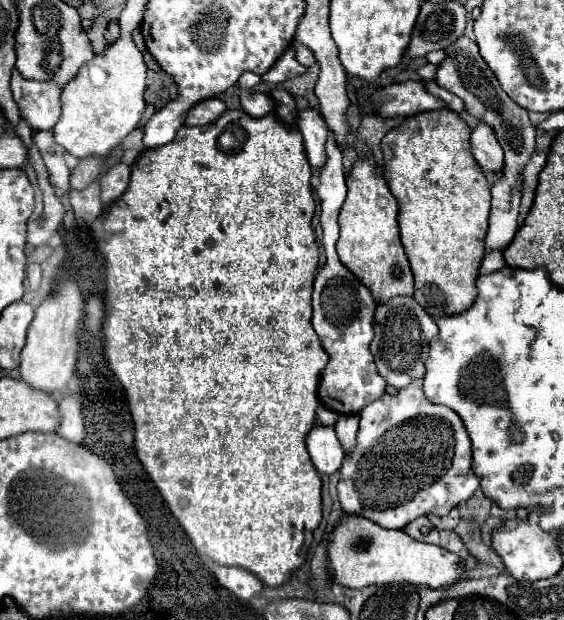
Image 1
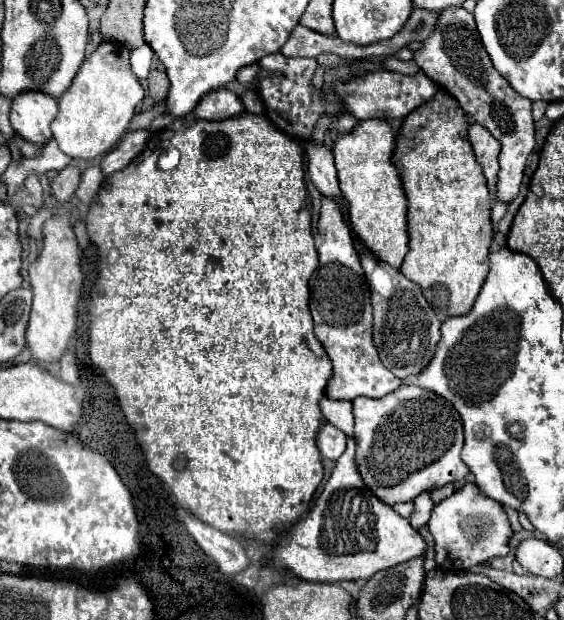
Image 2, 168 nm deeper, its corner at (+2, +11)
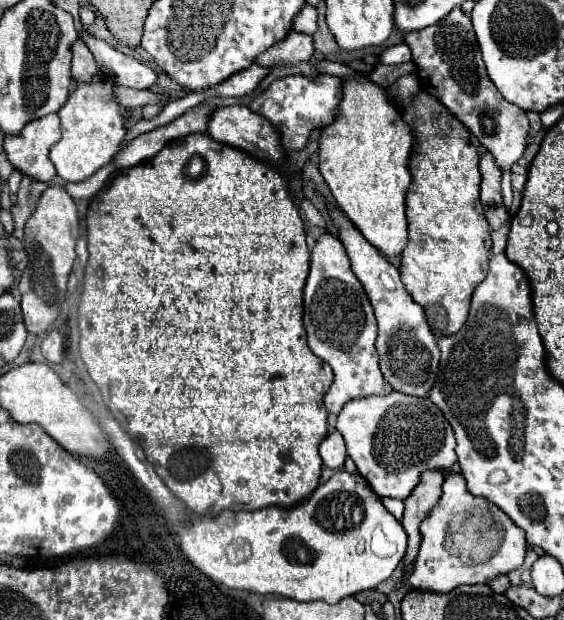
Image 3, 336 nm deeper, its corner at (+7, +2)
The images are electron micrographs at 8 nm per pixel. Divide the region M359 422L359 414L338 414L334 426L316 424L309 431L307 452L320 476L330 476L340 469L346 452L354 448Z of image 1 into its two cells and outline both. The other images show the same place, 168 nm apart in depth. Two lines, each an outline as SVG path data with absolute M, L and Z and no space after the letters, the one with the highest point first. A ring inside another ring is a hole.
M338 414L334 429L337 438L339 438L340 445L346 452L351 452L352 448L354 448L359 422L359 414Z
M316 424L306 436L307 452L320 476L330 476L340 469L346 450L340 445L334 426Z

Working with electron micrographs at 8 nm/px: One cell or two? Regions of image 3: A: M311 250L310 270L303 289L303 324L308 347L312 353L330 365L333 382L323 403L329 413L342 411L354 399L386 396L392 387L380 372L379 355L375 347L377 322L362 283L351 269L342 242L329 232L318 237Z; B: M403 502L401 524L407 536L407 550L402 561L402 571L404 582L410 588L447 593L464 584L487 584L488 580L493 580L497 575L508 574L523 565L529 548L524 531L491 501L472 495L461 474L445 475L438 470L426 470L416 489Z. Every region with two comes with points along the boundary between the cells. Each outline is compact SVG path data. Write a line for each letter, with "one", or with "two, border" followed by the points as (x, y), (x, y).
A: one
B: two, border (446, 475), (439, 499), (419, 523), (420, 542), (417, 556), (410, 571), (404, 575)

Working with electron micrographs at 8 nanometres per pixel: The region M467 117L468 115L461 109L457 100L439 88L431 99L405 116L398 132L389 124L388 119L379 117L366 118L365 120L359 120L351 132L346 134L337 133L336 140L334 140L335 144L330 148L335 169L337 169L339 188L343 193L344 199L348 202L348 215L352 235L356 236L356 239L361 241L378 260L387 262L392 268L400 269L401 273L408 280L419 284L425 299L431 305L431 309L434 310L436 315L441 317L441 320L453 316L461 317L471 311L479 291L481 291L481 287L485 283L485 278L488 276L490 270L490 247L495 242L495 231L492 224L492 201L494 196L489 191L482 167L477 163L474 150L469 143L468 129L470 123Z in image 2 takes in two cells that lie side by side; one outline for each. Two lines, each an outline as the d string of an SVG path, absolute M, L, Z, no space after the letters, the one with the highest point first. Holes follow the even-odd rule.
M438 89L431 99L405 116L396 133L392 162L401 176L408 200L409 252L400 270L408 280L419 284L421 291L441 320L464 316L471 311L490 267L490 247L494 243L492 201L482 167L477 163L468 139L468 115L449 93Z
M379 117L359 120L357 125L348 133L337 133L335 144L330 148L337 169L339 188L348 202L350 231L361 241L368 251L378 260L387 262L392 268L400 269L405 255L409 252L410 235L408 232L408 200L403 190L399 171L392 162L393 151L396 148L396 133L388 119Z

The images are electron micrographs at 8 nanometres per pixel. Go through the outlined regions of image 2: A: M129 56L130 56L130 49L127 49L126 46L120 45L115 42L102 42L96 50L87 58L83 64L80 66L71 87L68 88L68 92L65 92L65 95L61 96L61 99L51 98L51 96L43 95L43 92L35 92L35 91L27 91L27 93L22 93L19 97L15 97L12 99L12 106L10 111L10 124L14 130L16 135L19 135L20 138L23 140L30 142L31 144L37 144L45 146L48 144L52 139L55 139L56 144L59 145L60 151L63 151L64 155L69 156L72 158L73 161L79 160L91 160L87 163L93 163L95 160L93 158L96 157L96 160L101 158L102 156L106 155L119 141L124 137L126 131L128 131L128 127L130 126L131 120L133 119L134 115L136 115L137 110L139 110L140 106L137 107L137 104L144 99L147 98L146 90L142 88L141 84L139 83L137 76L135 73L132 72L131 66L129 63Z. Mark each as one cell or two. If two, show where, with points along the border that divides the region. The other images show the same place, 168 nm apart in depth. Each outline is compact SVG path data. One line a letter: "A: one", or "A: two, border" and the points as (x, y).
A: two, border (58, 99), (58, 111), (49, 127), (52, 138)

